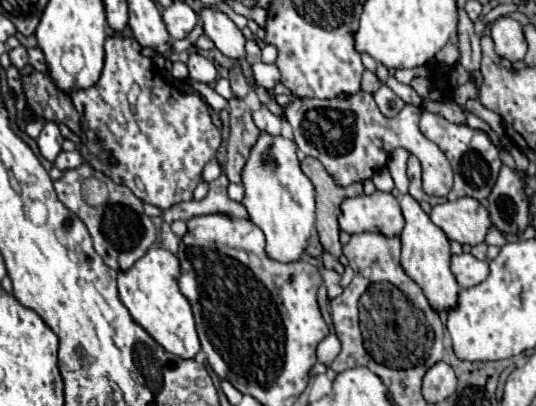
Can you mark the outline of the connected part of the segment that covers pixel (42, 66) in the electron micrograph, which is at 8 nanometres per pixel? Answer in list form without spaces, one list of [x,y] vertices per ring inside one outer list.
[[[29,48],[29,64],[31,64],[33,68],[37,68],[39,72],[49,74],[49,66],[47,66],[45,56],[43,56],[43,52],[41,52],[39,48]]]

